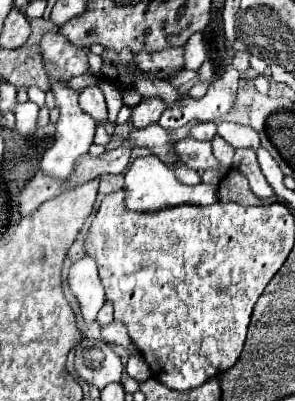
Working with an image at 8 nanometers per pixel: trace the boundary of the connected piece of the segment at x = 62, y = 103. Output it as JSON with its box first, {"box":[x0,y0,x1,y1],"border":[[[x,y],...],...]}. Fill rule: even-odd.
{"box":[40,77,96,179],"border":[[[48,77],[48,81],[50,81],[52,93],[54,93],[56,107],[60,111],[60,117],[58,117],[58,123],[56,123],[54,143],[42,155],[40,169],[44,173],[50,173],[56,179],[66,179],[66,177],[72,175],[76,159],[82,157],[84,153],[88,153],[88,147],[92,145],[92,137],[94,137],[94,131],[96,131],[96,121],[80,109],[80,105],[78,105],[78,91],[70,89],[68,81],[60,81],[60,79],[54,79],[54,77]]]}

